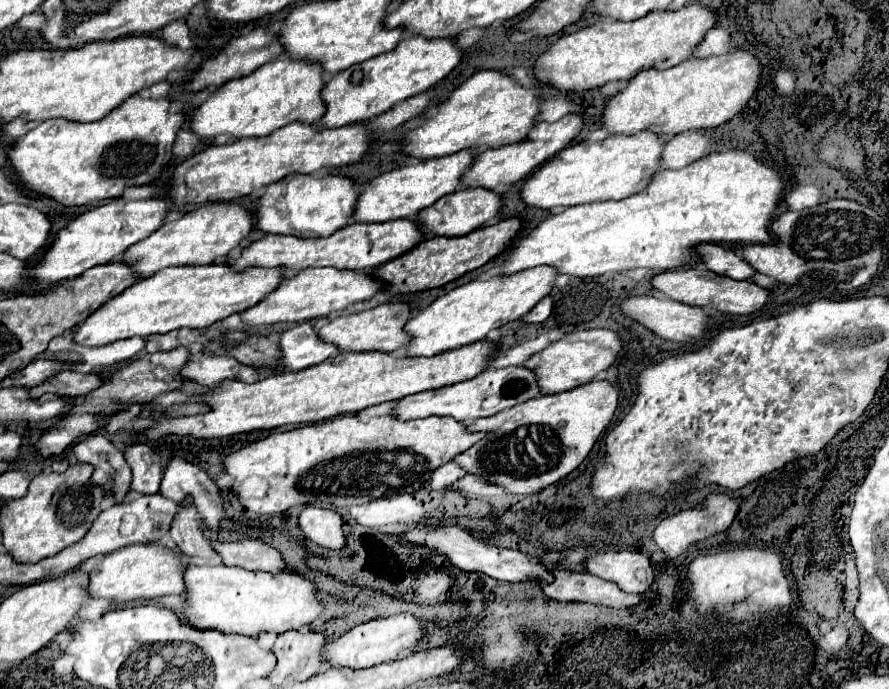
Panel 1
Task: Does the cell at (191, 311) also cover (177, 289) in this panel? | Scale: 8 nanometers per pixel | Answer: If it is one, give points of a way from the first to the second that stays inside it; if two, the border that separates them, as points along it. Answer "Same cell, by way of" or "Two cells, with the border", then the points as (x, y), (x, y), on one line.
Same cell, by way of (188, 299)

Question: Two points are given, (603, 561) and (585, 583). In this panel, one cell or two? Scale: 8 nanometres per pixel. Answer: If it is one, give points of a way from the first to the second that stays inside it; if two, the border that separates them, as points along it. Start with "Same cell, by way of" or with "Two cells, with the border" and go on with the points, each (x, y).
Two cells, with the border (587, 572), (598, 576), (598, 578), (614, 582), (614, 584), (621, 588), (621, 591), (645, 595)

